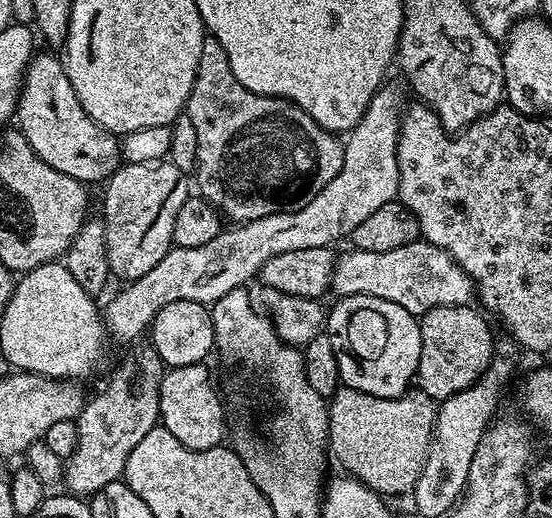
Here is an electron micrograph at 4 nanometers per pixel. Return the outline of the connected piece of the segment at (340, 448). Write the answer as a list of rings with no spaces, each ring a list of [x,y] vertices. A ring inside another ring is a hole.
[[[339,385],[328,405],[328,450],[333,461],[335,458],[349,477],[357,478],[377,494],[409,495],[422,471],[430,437],[434,435],[435,399],[417,388],[407,389],[395,398],[381,398]]]

